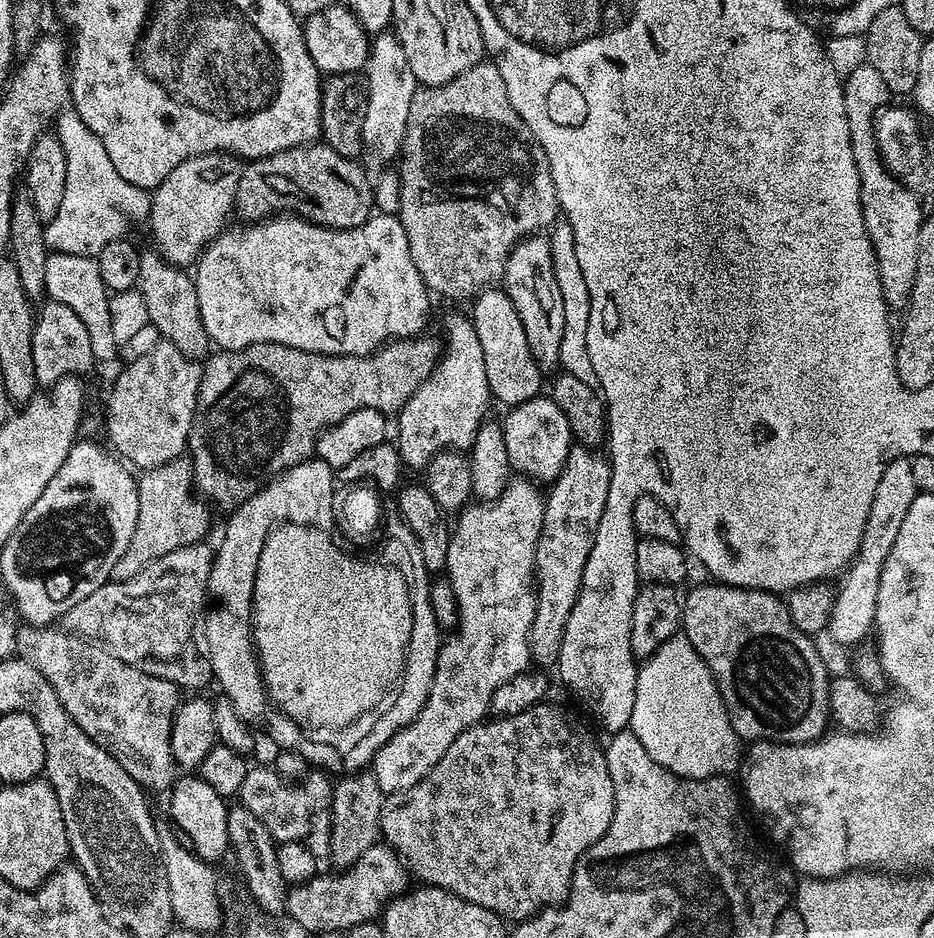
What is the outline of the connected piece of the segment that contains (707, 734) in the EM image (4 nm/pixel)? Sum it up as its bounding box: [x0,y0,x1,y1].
[630,634,741,780]

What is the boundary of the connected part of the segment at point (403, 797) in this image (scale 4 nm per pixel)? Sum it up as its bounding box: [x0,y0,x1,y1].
[379,703,616,922]

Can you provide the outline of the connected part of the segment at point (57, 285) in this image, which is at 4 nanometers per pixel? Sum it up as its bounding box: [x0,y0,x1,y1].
[46,251,118,357]

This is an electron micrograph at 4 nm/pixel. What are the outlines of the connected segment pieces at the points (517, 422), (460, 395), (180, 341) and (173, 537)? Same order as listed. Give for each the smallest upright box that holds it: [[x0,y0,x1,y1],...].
[[502,394,574,482],[394,315,493,469],[138,250,210,358],[111,458,212,580]]

